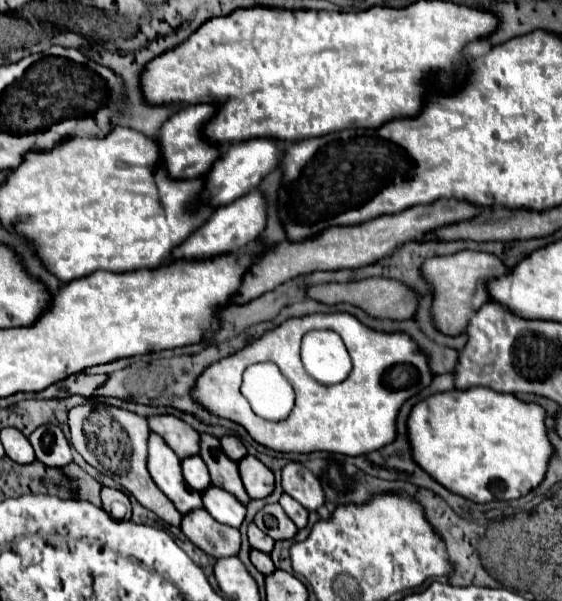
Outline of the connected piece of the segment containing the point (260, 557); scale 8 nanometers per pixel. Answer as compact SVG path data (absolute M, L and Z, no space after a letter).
M251 549L249 555L251 555L251 563L253 563L263 575L269 575L269 573L275 571L275 565L273 565L273 561L271 561L271 557L269 557L267 553L257 551L257 549Z

